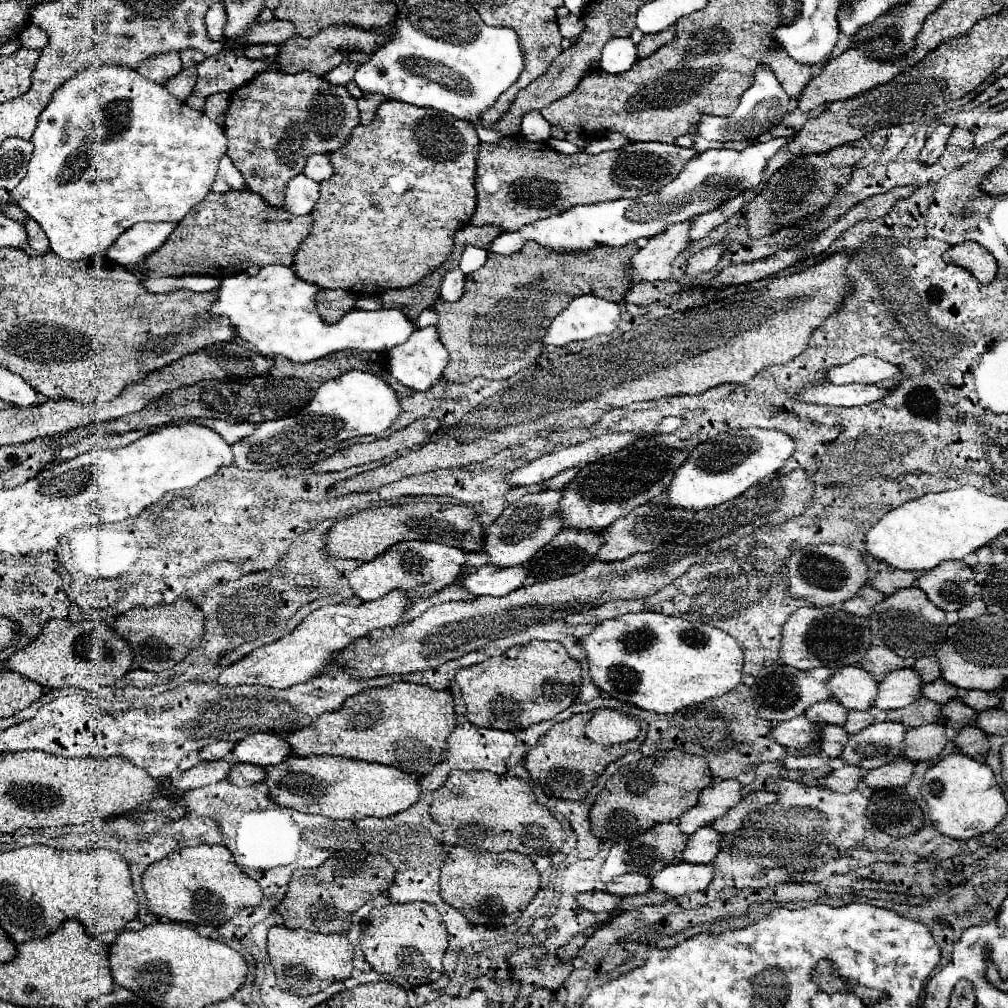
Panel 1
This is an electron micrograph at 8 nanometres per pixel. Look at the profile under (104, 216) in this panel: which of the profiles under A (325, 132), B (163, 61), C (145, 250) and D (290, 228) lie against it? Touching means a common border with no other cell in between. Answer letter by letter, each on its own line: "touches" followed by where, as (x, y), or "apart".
A: touches (227, 140)
B: touches (149, 79)
C: touches (133, 225)
D: touches (193, 207)

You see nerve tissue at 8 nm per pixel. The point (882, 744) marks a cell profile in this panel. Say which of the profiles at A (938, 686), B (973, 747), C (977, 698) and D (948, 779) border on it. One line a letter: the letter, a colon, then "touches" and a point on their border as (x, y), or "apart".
A: apart
B: apart
C: apart
D: apart

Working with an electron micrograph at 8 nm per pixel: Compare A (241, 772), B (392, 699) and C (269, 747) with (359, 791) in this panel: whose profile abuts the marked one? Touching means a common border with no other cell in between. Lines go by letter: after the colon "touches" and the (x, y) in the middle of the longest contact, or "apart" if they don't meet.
A: touches (264, 775)
B: touches (358, 759)
C: touches (278, 763)

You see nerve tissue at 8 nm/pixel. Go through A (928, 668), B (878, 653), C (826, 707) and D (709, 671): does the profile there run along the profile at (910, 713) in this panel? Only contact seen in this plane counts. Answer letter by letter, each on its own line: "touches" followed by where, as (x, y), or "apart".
A: apart
B: apart
C: apart
D: apart

